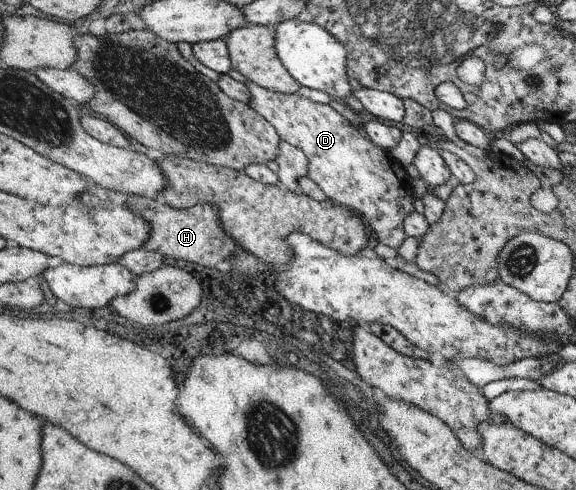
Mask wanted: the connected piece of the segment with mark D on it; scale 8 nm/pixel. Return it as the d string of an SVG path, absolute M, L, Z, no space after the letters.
M237 71L232 74L248 87L248 104L277 129L281 142L304 151L309 164L308 176L326 197L336 204L355 208L366 217L381 243L398 250L406 241L405 221L413 211L415 199L413 185L409 185L403 165L383 148L367 140L357 127L329 104L315 103L299 93L274 92L249 81Z

